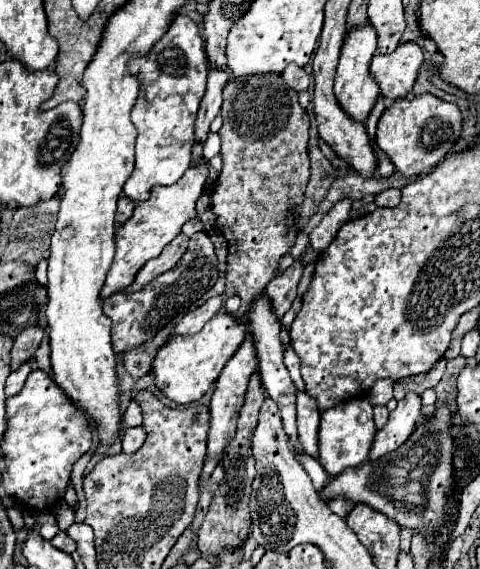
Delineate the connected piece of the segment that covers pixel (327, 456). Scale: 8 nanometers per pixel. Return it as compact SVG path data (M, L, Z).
M367 399L347 401L339 403L333 409L327 409L321 415L319 425L319 463L331 477L339 475L339 471L345 471L347 467L359 467L359 463L367 461L375 431L377 429L373 425L373 405Z

